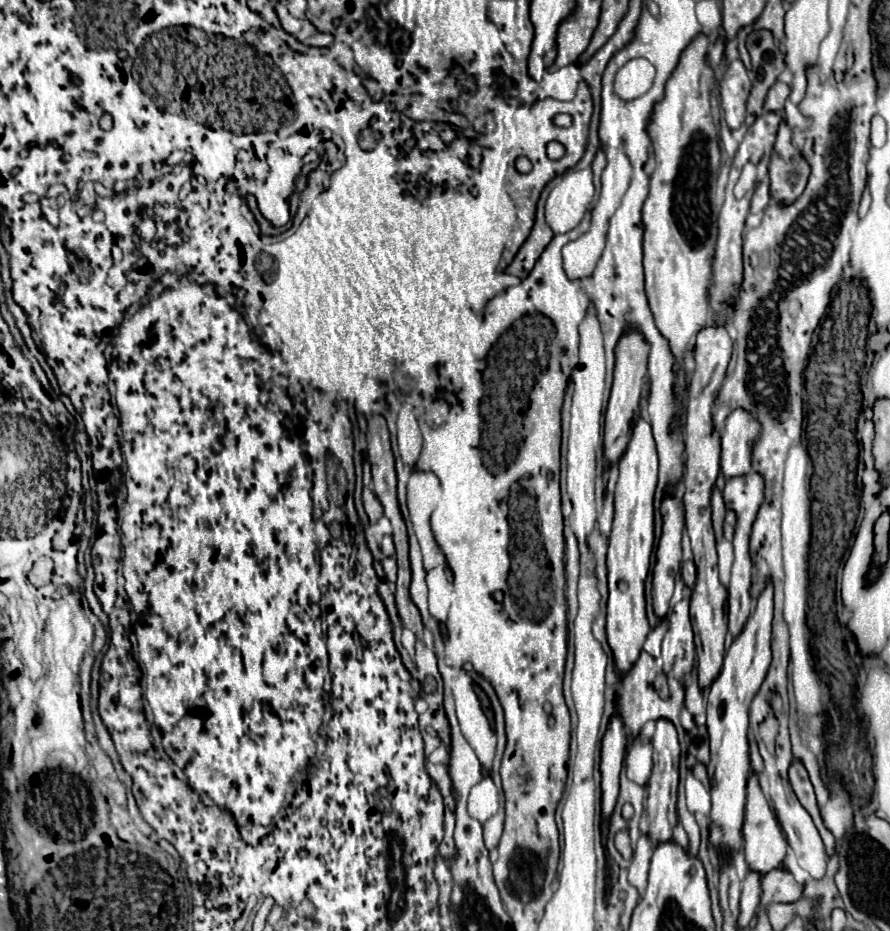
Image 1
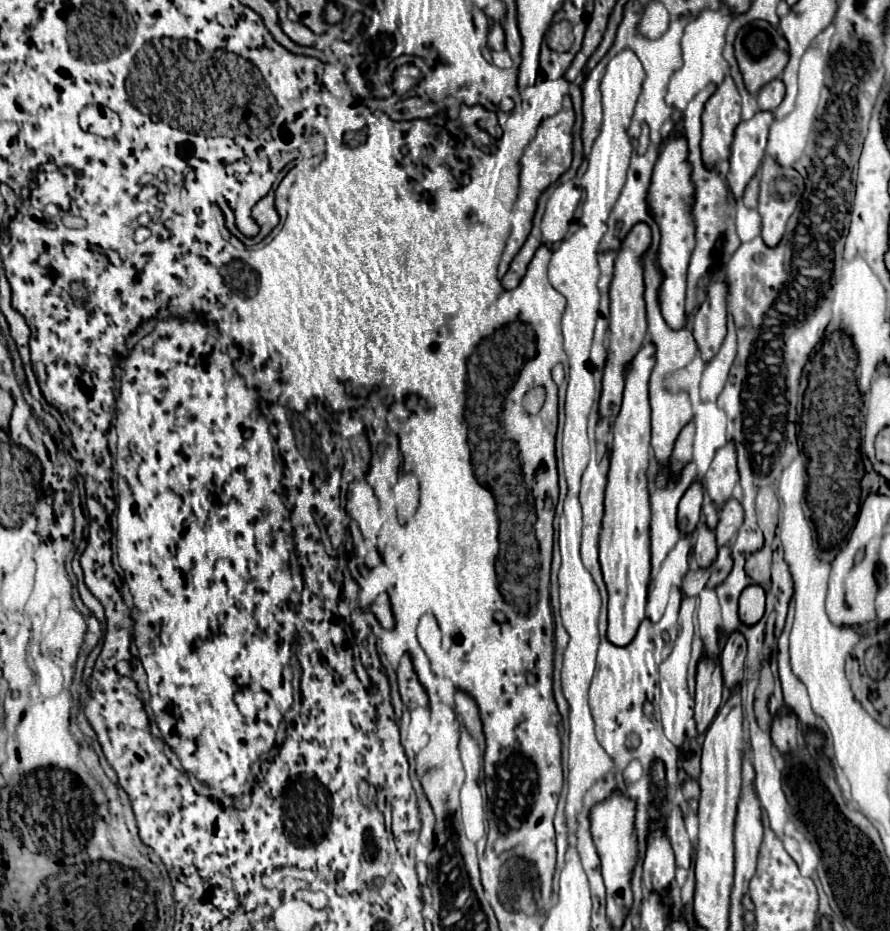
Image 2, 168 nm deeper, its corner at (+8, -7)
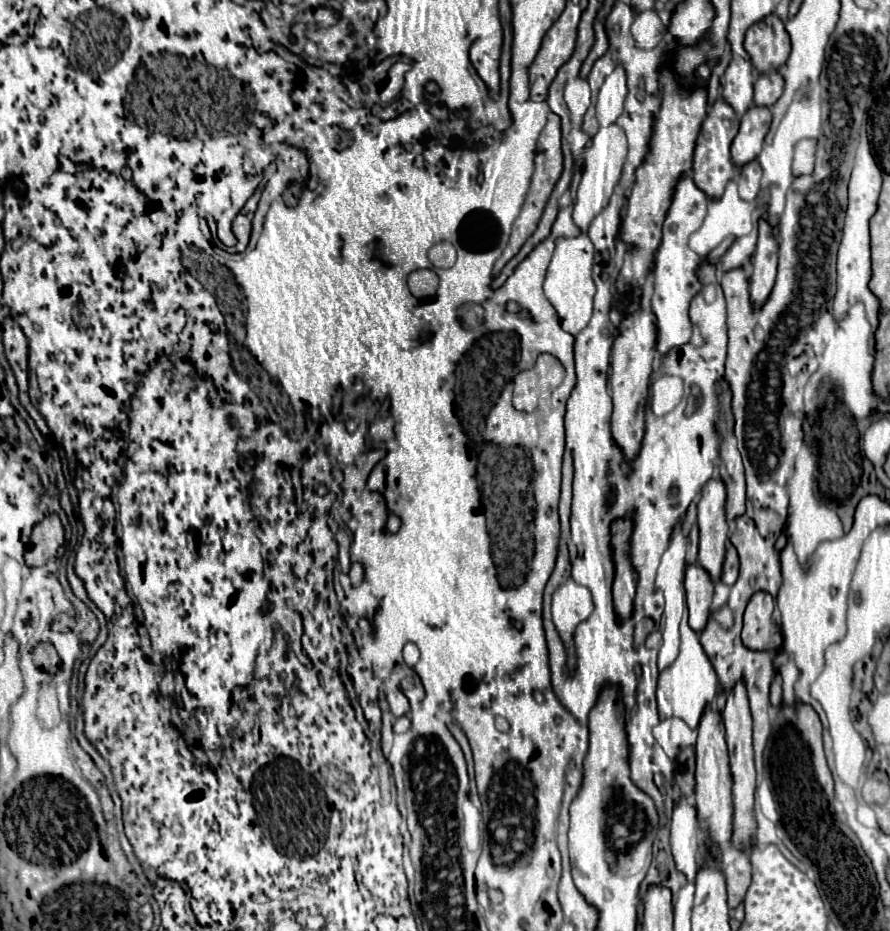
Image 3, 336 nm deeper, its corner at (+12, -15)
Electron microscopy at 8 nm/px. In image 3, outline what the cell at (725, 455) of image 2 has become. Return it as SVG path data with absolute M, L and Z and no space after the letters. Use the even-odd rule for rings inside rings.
M710 479L702 487L702 499L698 503L698 527L700 547L698 565L710 575L712 583L720 583L722 565L726 557L728 521L724 515L726 487L720 479Z

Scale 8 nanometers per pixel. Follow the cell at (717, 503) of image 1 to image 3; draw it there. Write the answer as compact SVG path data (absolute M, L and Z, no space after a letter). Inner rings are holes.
M690 565L686 569L686 605L688 605L688 625L694 633L702 633L710 619L710 601L714 595L714 583L708 573Z

